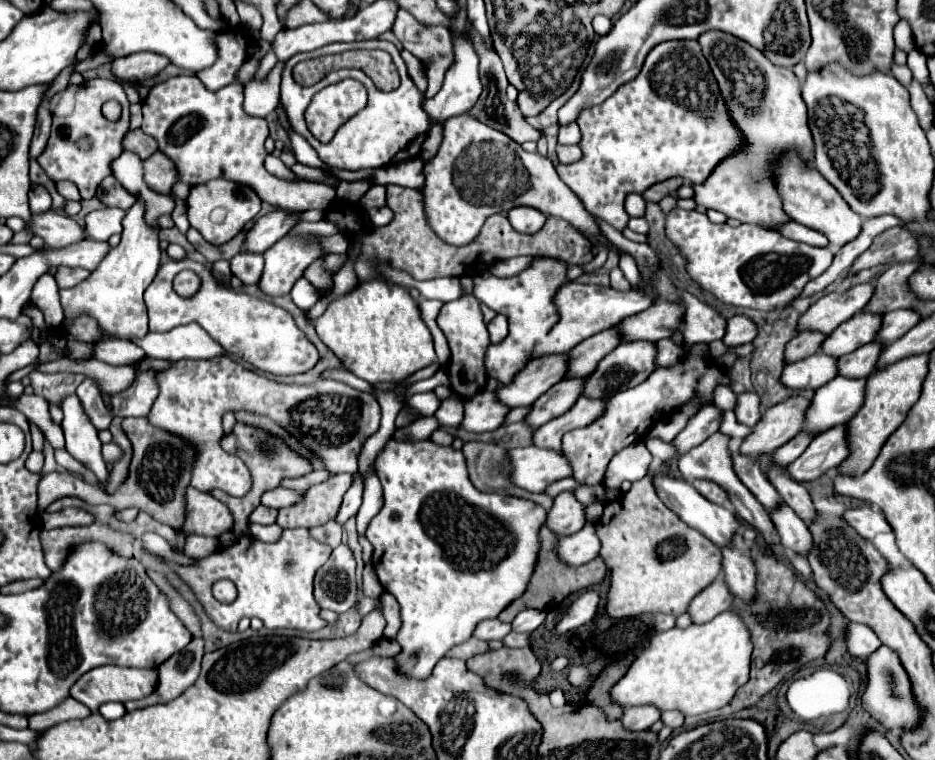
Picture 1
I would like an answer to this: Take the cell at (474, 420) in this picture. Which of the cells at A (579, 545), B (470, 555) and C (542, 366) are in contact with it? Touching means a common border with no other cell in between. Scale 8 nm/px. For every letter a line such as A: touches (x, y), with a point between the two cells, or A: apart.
A: apart
B: apart
C: touches (502, 401)

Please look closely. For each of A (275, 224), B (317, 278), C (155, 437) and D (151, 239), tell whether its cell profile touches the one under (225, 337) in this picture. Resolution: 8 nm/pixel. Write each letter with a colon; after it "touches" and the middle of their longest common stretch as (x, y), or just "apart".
A: apart
B: apart
C: apart
D: touches (144, 300)

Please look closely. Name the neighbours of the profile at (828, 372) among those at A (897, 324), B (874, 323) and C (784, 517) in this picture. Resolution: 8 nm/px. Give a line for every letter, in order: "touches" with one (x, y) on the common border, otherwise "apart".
A: apart
B: touches (829, 354)
C: apart

